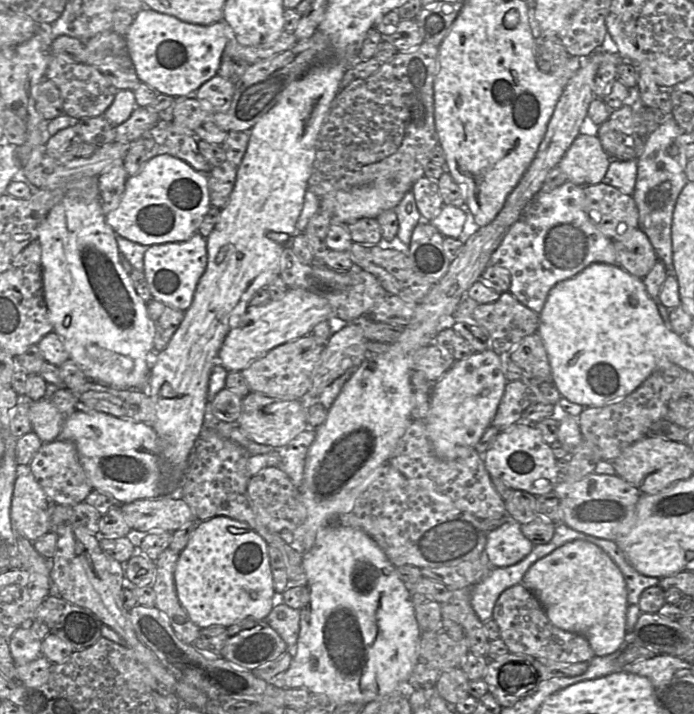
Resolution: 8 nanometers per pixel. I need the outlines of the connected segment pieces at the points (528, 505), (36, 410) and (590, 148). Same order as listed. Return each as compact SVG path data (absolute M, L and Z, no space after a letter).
M492 478L492 483L502 498L507 514L520 524L525 524L538 517L536 496L522 490L507 487L499 478Z
M48 398L29 402L29 418L32 431L43 443L56 440L65 420L65 416Z
M579 134L557 166L564 172L567 181L587 186L601 183L609 164L610 159L598 137Z

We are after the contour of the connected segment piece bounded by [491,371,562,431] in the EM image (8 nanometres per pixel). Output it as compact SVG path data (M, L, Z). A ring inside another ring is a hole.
M523 371L523 376L521 379L516 380L516 381L509 381L505 385L505 391L504 394L501 398L501 401L498 405L497 412L491 422L491 426L496 427L500 431L505 430L509 426L517 423L523 413L523 411L530 405L536 404L536 403L543 403L543 404L552 404L555 405L558 403L562 395L560 394L558 388L554 384L552 380L552 374L551 378L528 378L524 377L524 371Z

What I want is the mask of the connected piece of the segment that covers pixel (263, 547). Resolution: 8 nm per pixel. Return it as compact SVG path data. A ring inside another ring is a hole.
M226 516L199 521L174 570L177 598L190 620L200 629L214 625L227 628L242 621L261 621L270 613L278 596L274 590L268 544L247 523Z

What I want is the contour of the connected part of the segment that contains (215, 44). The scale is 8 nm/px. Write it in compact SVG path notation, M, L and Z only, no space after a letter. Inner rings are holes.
M152 9L141 10L134 16L125 39L140 81L160 93L173 97L185 96L197 91L206 81L218 75L222 54L227 45L227 37L221 22L209 25L192 24Z

